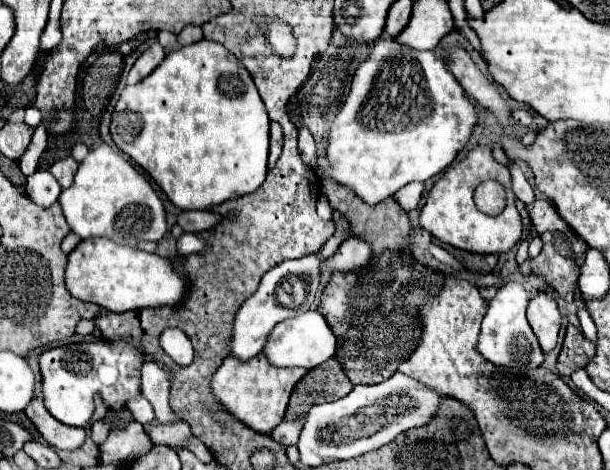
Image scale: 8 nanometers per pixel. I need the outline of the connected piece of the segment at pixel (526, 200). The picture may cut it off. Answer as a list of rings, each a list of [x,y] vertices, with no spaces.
[[[511,163],[509,170],[512,177],[512,189],[515,196],[523,202],[523,204],[531,204],[535,198],[535,192],[531,188],[531,184],[525,180],[525,175],[522,170],[515,164]]]

